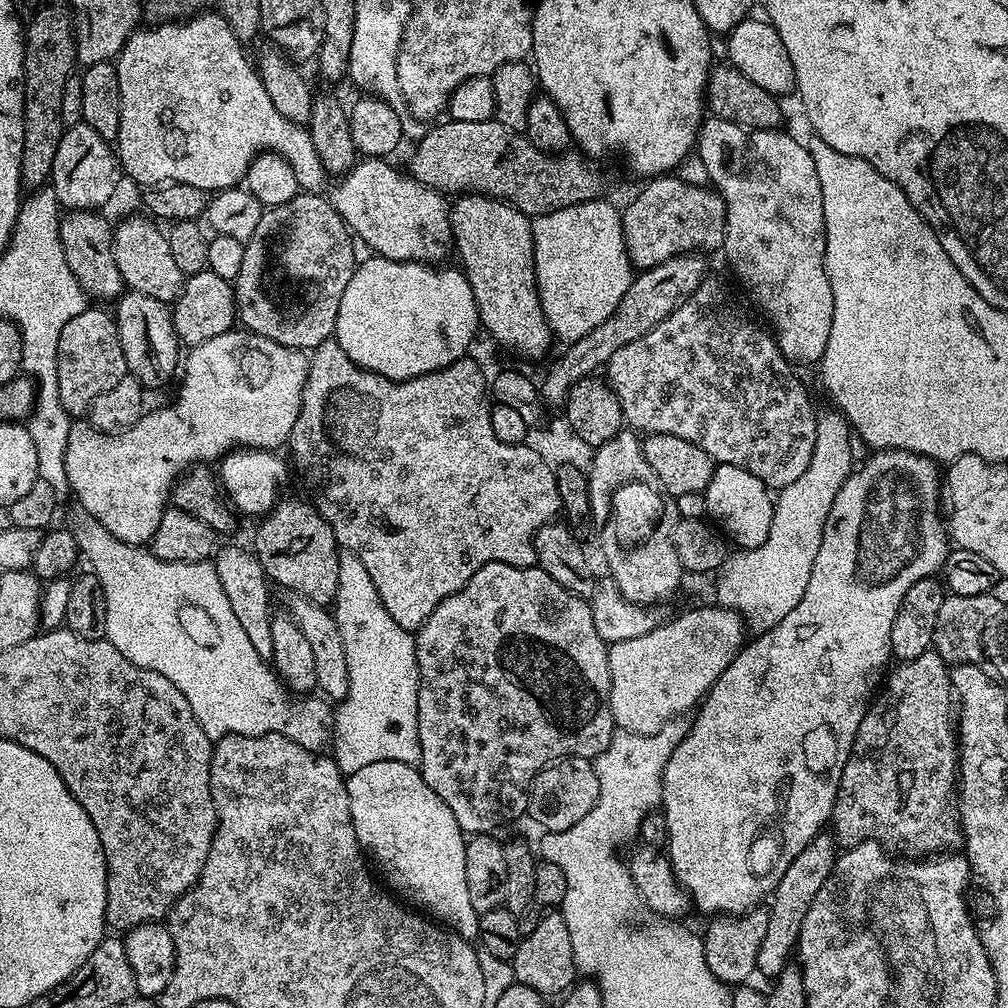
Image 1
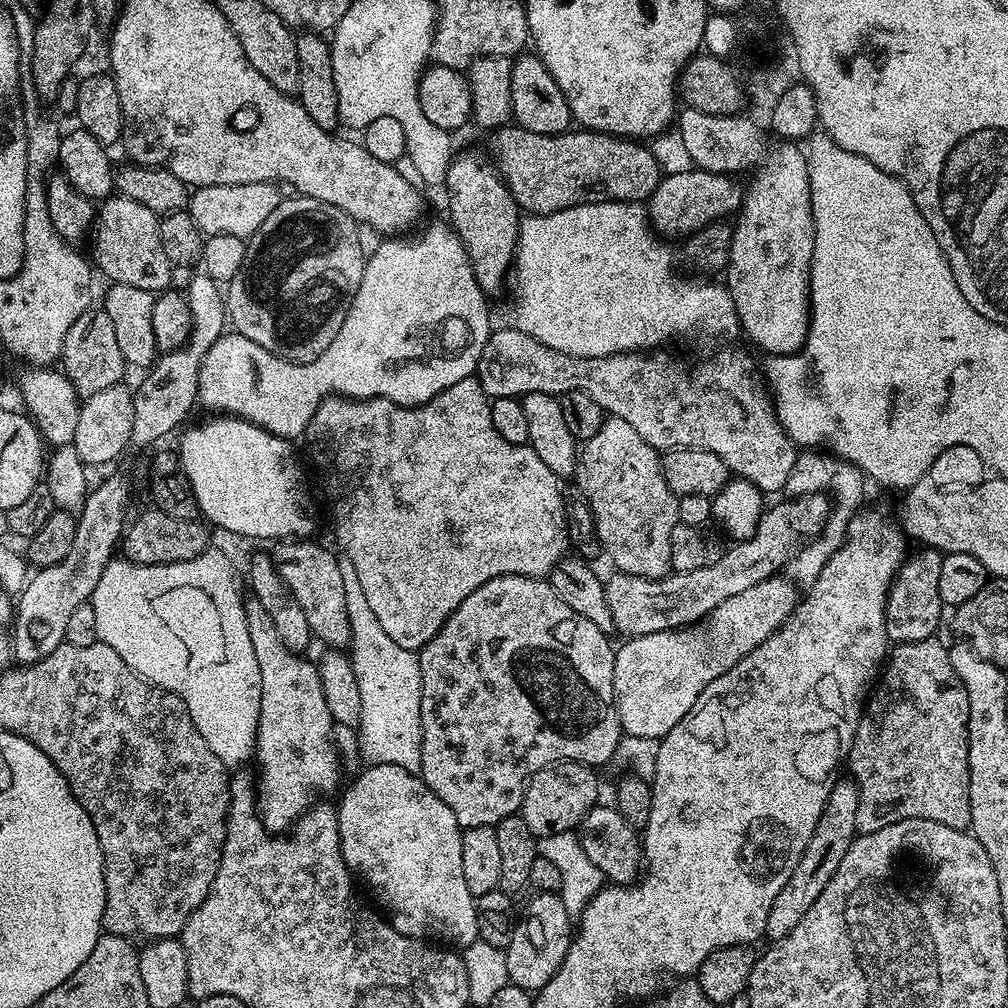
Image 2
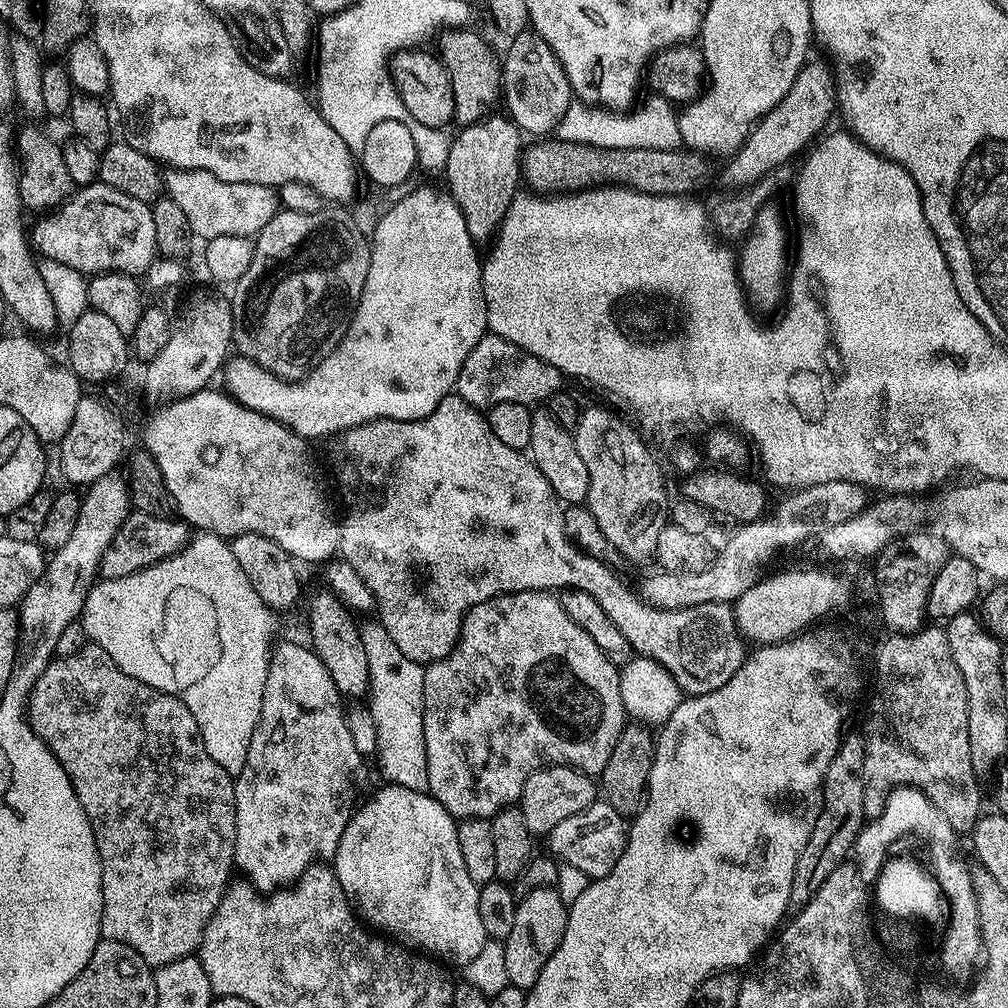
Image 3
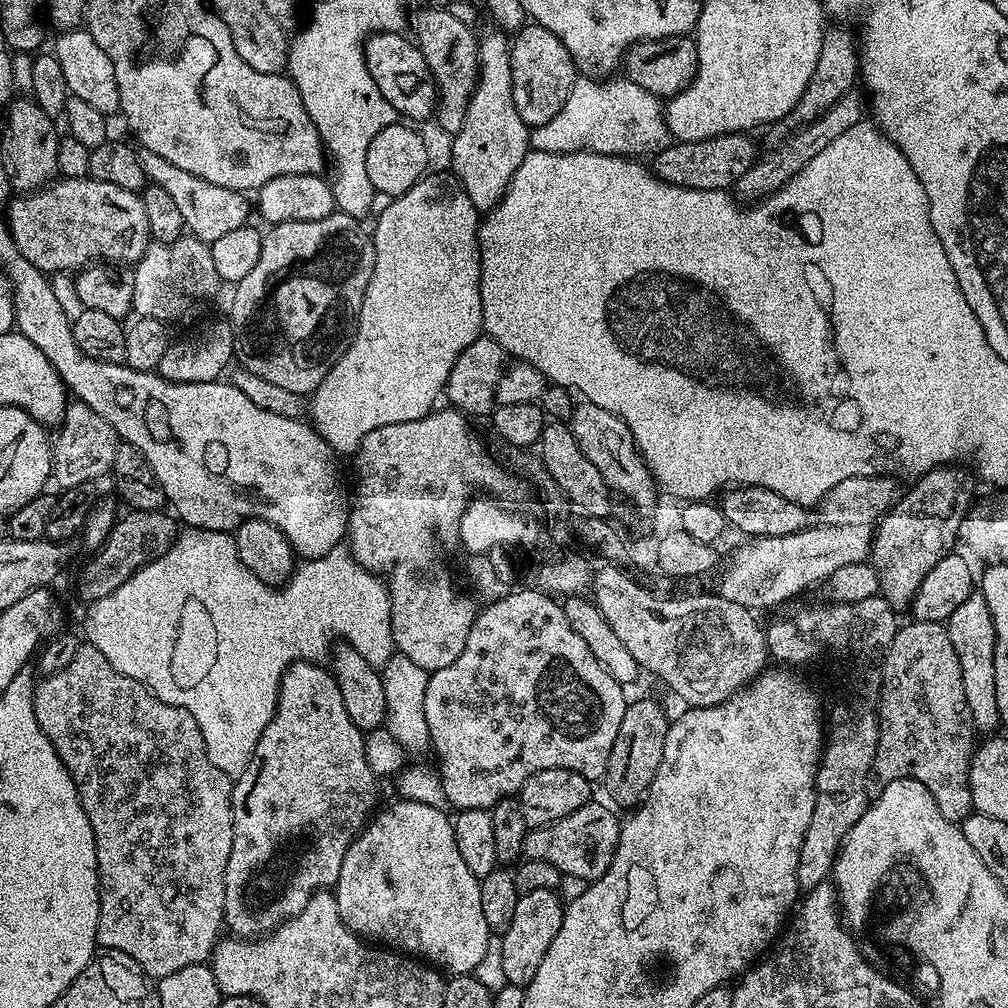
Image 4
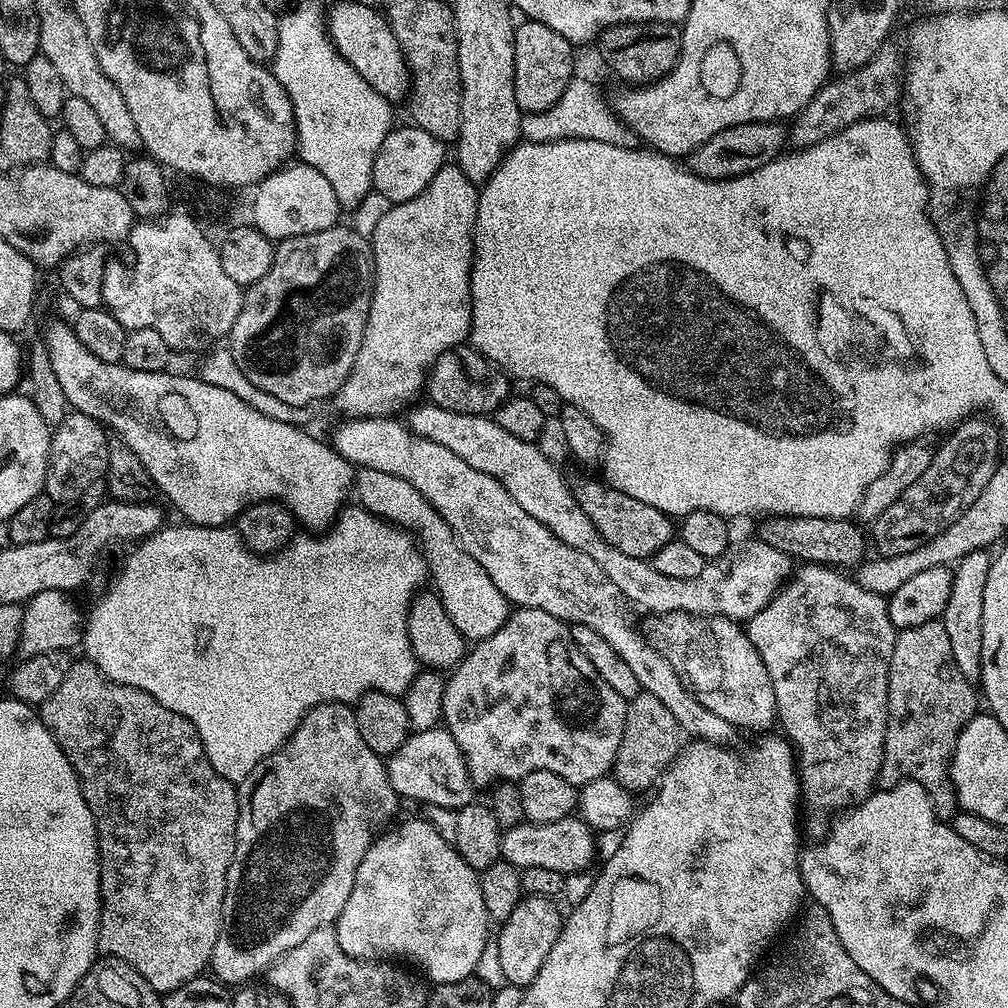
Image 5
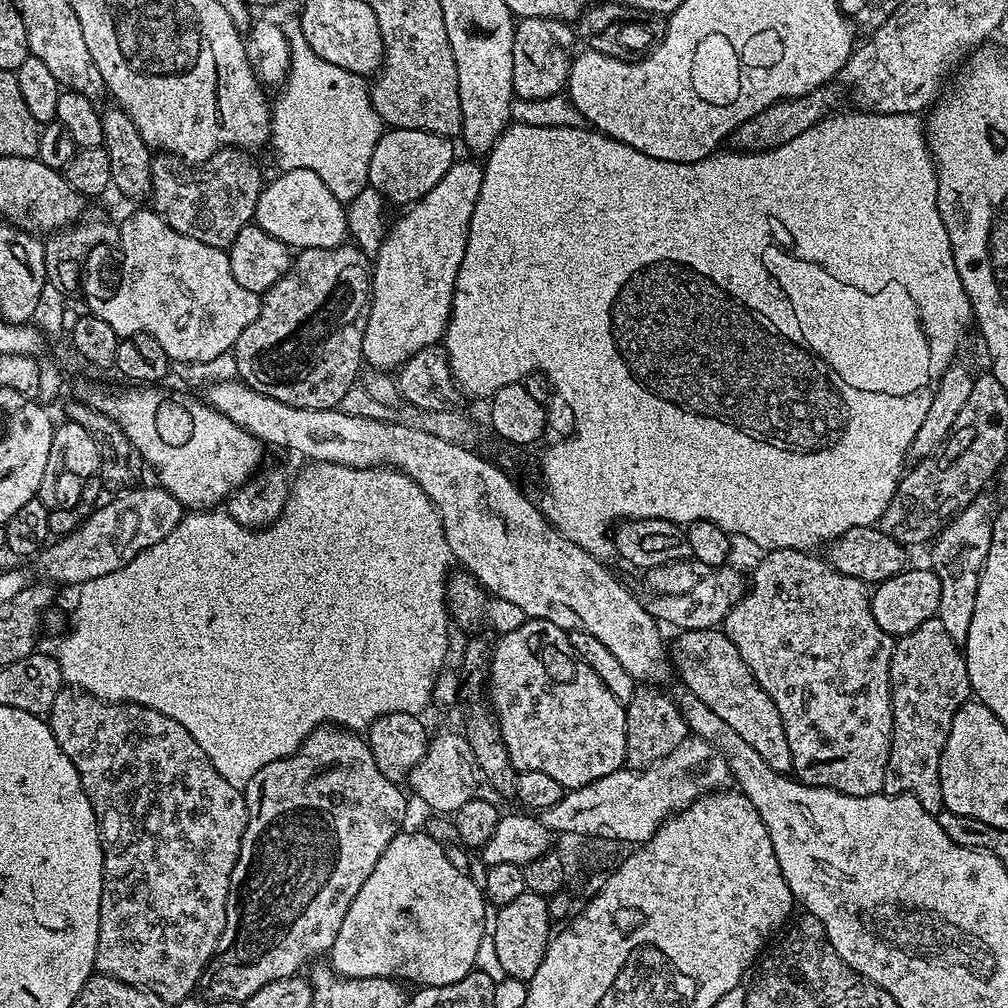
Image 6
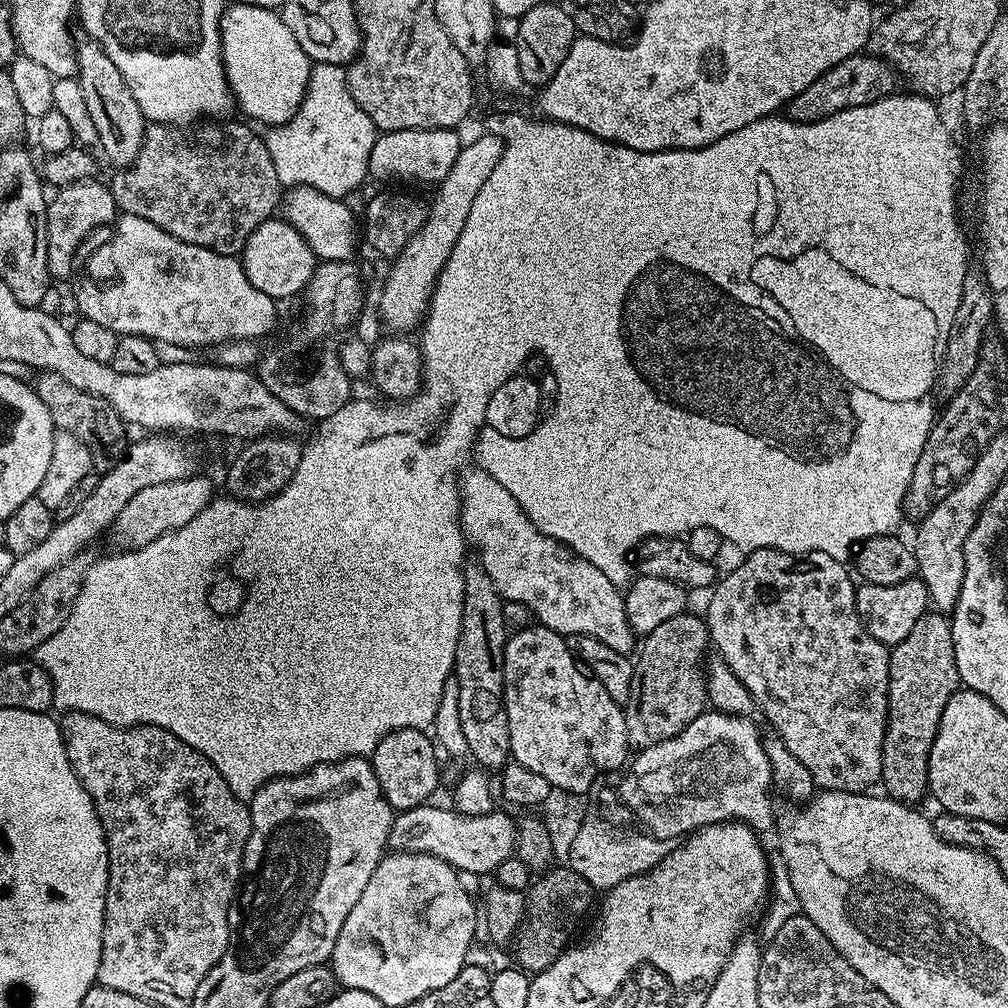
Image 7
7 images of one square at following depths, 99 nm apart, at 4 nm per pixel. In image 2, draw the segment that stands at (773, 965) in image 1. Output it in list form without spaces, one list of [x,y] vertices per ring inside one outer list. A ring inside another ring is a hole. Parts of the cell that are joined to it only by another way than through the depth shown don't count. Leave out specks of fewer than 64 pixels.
[[[851,778],[837,779],[832,785],[832,793],[828,804],[822,810],[822,818],[818,818],[818,826],[814,826],[814,834],[810,842],[806,842],[806,850],[802,850],[802,858],[798,858],[798,866],[794,866],[794,874],[786,881],[786,886],[778,890],[778,898],[774,898],[774,906],[770,906],[770,918],[766,918],[764,936],[769,941],[775,942],[786,938],[798,922],[802,922],[806,910],[814,906],[818,894],[826,890],[826,882],[834,878],[834,870],[838,870],[838,862],[846,855],[846,850],[851,846],[858,835],[856,819],[858,818],[858,802],[860,791],[855,780]]]

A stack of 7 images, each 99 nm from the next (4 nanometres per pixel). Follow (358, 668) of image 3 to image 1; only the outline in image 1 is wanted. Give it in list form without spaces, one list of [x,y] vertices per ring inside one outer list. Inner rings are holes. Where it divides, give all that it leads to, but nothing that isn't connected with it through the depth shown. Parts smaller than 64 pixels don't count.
[[[281,499],[271,512],[259,521],[254,551],[262,570],[273,585],[289,588],[289,593],[305,596],[316,604],[328,606],[338,590],[338,558],[340,552],[332,527],[307,499]]]

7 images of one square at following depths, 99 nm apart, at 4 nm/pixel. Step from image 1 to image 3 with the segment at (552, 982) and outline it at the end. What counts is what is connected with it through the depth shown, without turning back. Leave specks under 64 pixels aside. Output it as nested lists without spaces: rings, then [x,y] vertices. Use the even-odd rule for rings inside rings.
[[[555,887],[529,888],[523,895],[519,897],[516,905],[510,938],[503,940],[502,945],[509,985],[527,990],[534,986],[534,982],[538,982],[542,966],[550,962],[554,950],[558,950],[558,942],[562,942],[562,934],[566,934],[569,905],[565,904]]]

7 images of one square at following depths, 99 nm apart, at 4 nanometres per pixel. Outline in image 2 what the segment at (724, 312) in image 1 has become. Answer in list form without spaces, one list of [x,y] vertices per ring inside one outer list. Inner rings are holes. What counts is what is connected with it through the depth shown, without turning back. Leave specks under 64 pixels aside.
[[[505,326],[497,327],[489,334],[486,346],[482,346],[482,354],[476,363],[474,375],[490,398],[523,398],[531,392],[560,398],[566,392],[580,391],[588,395],[605,413],[622,418],[622,422],[630,422],[630,426],[634,426],[634,430],[642,434],[642,438],[651,448],[706,450],[710,454],[718,454],[729,473],[758,486],[760,492],[771,494],[779,488],[783,489],[796,465],[798,448],[784,433],[784,427],[776,418],[773,401],[758,375],[758,364],[740,348],[724,348],[721,352],[714,353],[709,360],[698,361],[692,369],[683,368],[682,365],[667,360],[662,353],[660,350],[641,350],[619,352],[602,358],[578,358],[562,354],[562,350],[550,350],[550,346],[530,338],[530,334],[522,334],[522,330]]]

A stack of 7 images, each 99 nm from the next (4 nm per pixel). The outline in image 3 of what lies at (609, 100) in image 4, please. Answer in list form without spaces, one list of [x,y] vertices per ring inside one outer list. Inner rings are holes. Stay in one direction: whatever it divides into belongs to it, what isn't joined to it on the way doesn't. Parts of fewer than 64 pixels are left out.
[[[656,94],[640,110],[617,112],[583,102],[567,108],[556,134],[564,141],[594,145],[602,149],[676,150],[683,147],[679,113],[671,101]]]

